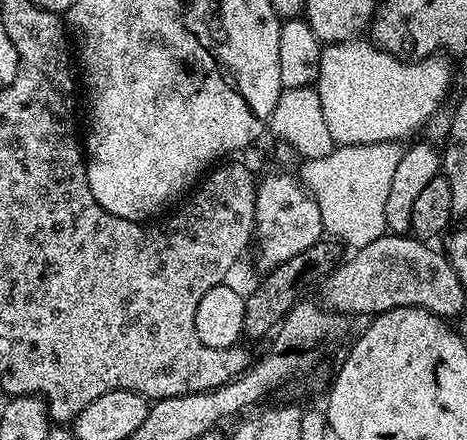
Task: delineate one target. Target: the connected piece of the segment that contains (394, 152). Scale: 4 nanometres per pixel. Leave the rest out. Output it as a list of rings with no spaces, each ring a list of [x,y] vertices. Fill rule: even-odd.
[[[395,141],[345,144],[335,147],[331,154],[324,155],[322,158],[303,161],[300,177],[319,204],[325,233],[338,239],[347,247],[350,245],[350,248],[354,250],[365,248],[387,233],[385,222],[387,195],[390,194],[391,179],[394,178],[395,167],[398,166],[402,152],[403,147]]]

